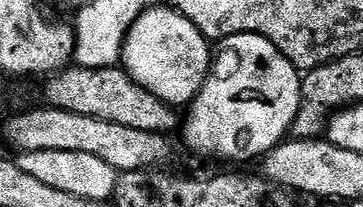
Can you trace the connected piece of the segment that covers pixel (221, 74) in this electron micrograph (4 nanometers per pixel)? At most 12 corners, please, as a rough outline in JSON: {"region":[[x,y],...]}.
{"region":[[259,35],[221,40],[180,136],[261,160],[291,134],[300,73]]}

